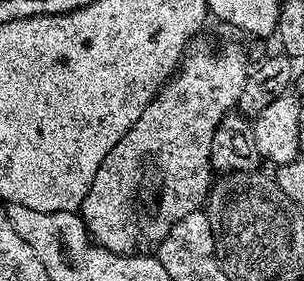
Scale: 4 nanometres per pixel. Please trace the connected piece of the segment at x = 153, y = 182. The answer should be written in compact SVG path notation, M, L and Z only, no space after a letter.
M201 41L189 43L173 77L158 90L123 140L107 152L81 205L79 213L93 241L116 254L135 254L156 247L183 216L196 214L206 205L211 185L211 136L215 136L219 120L236 107L251 62L245 59L245 50L237 42L212 46Z

